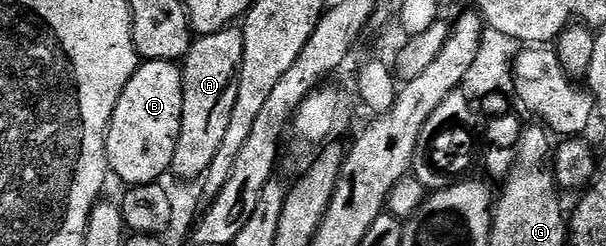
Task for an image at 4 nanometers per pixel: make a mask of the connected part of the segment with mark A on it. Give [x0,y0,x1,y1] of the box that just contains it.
[171,25,243,181]

